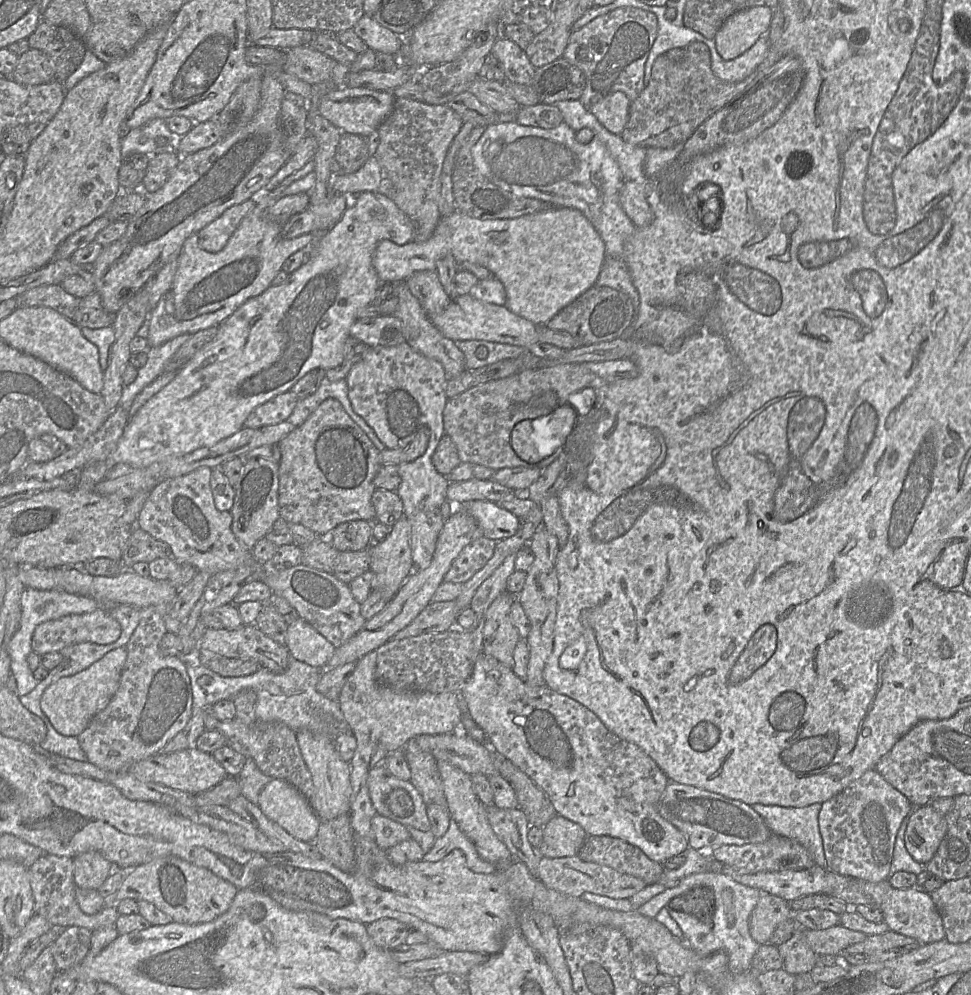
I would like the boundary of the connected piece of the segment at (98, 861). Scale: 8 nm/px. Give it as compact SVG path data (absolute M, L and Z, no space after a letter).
M96 851L75 857L73 865L74 883L82 889L98 890L115 869L109 860Z

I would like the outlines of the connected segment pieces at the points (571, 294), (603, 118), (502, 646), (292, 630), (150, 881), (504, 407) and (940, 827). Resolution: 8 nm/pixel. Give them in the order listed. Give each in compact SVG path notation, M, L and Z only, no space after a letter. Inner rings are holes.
M545 208L518 218L493 220L473 218L455 210L437 224L426 241L410 241L402 246L389 240L381 241L373 253L372 264L382 283L406 282L414 272L436 270L437 261L448 252L458 265L471 262L489 270L505 288L505 307L536 326L546 326L560 310L594 286L606 259L605 244L601 236L579 210Z
M615 92L588 108L611 133L621 135L629 117L631 101L623 92Z
M507 591L489 606L483 627L483 652L512 670L513 651L521 639L510 618L510 609L516 599Z
M300 617L288 624L285 644L292 658L319 668L324 668L336 651L331 642Z
M177 856L158 857L125 872L118 891L105 899L105 907L117 907L123 899L145 900L169 915L173 922L199 924L210 922L231 906L238 889L212 871Z
M580 363L525 370L507 378L480 384L449 398L443 412L444 431L454 442L461 463L471 462L494 471L502 468L531 467L538 463L527 463L519 458L511 446L514 426L524 420L549 415L564 405L573 408L577 420L582 415L578 413L581 409L578 402L584 401L587 395L584 390L591 386L596 387L600 409L609 385Z
M930 805L917 806L910 815L904 839L912 858L926 865L935 855L947 832L945 816Z

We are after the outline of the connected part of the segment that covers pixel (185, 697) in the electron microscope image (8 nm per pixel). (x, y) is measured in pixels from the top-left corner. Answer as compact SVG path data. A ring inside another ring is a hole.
M172 603L148 606L139 609L139 613L139 623L126 645L128 653L119 688L109 704L92 718L88 727L77 737L88 762L112 773L123 773L133 763L161 753L167 743L185 729L193 715L186 659L164 655L159 648L162 637L167 633L164 619L167 614L172 614Z

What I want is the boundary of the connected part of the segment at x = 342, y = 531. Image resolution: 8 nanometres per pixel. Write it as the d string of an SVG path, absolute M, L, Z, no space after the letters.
M353 520L336 526L328 536L332 546L339 552L367 549L372 534L373 522Z

